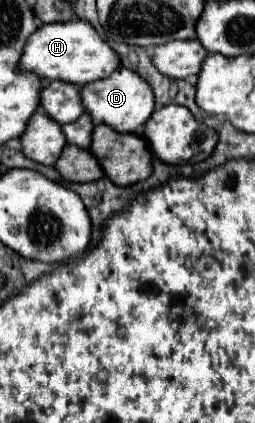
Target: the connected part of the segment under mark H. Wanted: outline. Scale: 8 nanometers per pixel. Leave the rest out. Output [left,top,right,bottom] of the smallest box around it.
[20,20,120,86]

